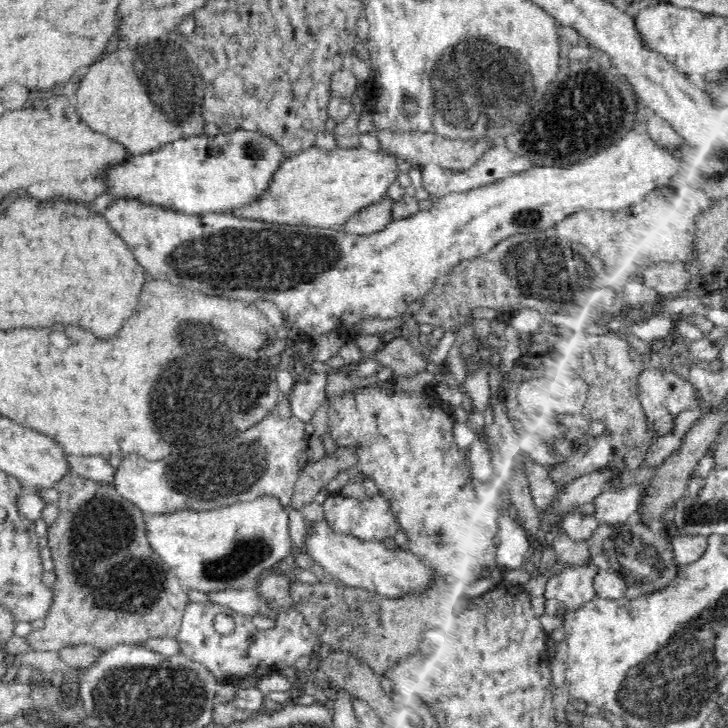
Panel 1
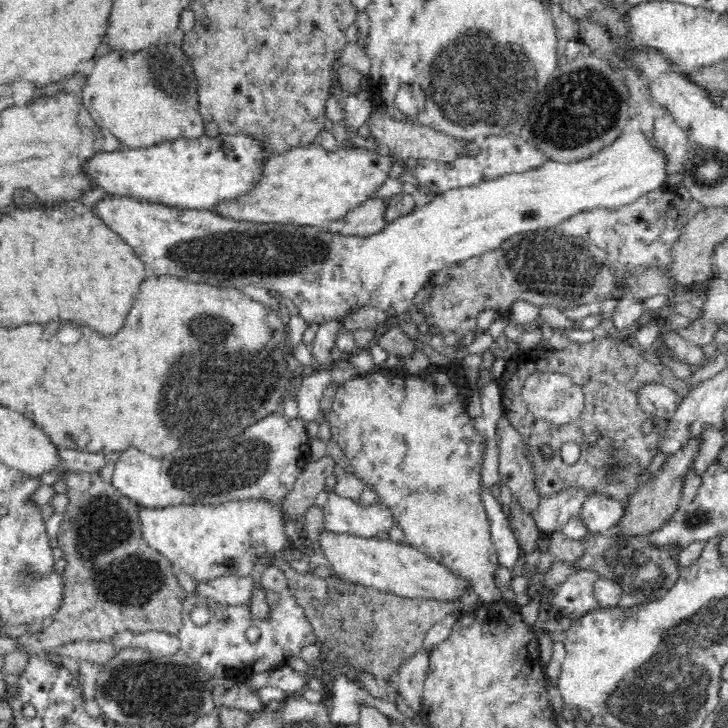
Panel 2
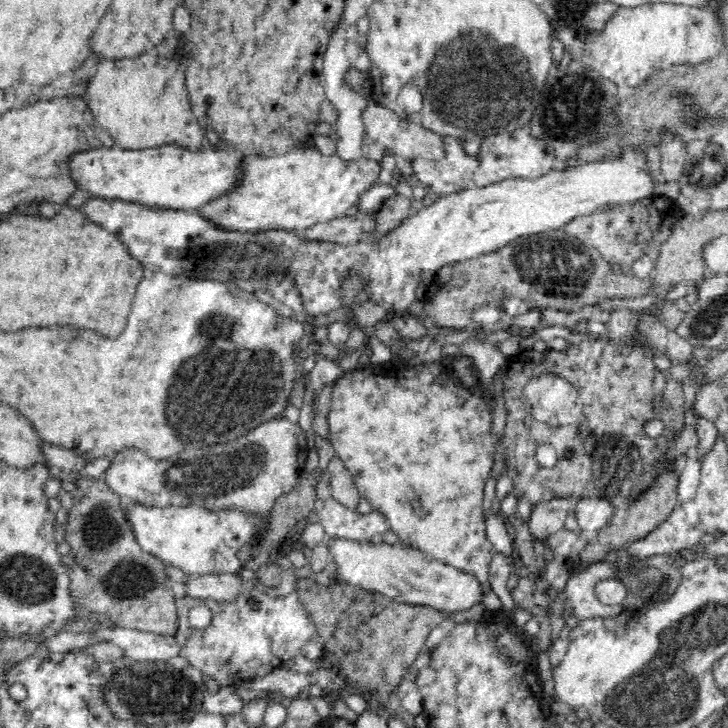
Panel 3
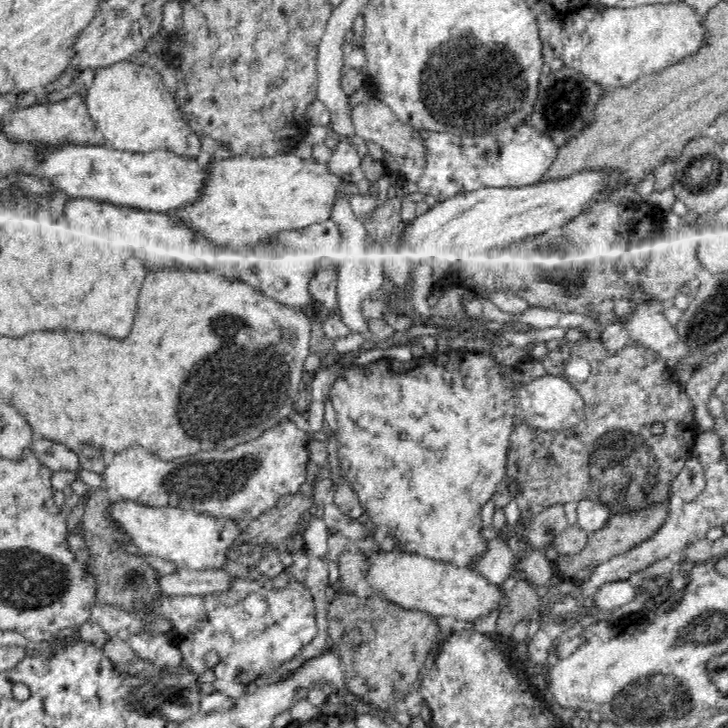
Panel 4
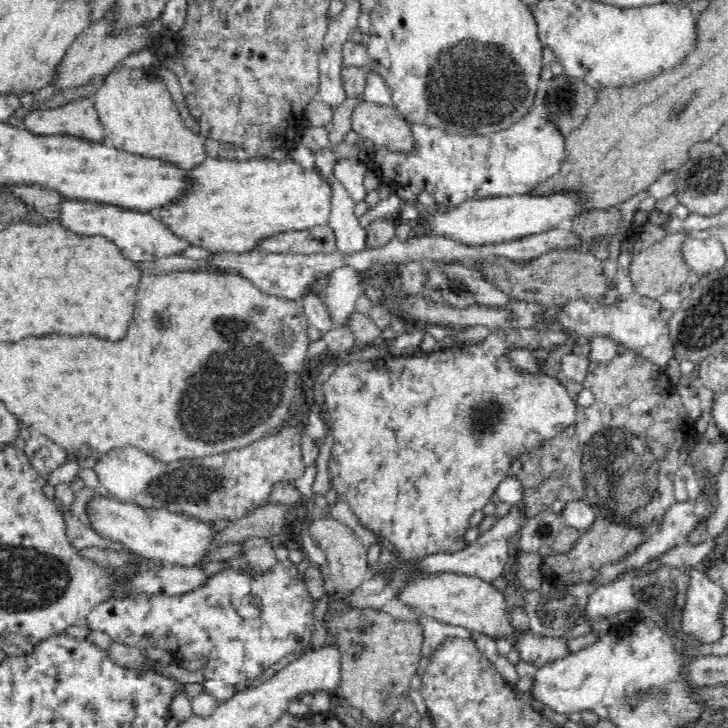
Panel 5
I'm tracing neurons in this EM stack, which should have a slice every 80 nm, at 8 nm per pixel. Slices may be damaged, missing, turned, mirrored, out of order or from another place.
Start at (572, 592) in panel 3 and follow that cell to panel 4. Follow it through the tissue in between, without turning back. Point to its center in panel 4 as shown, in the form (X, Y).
(723, 499)

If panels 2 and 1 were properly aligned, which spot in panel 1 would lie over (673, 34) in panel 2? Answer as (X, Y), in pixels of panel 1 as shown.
(670, 40)

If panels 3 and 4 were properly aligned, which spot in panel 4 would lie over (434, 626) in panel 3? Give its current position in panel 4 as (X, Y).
(438, 626)

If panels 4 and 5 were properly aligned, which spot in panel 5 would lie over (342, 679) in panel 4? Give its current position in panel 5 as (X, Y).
(338, 679)

